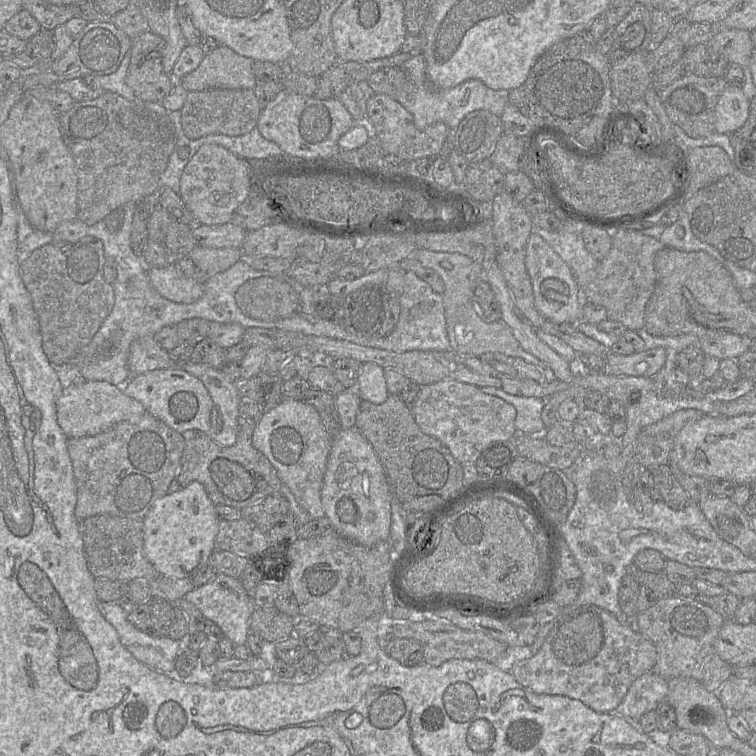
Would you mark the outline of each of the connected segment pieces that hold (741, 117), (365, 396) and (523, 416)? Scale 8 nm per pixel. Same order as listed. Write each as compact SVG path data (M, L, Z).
M727 85L715 107L715 132L732 134L749 116L750 99L741 87Z
M373 362L361 363L356 391L363 400L374 404L383 403L389 395L384 368Z
M483 386L479 388L483 393L499 397L515 407L515 428L518 433L540 435L544 432L544 429L546 429L541 419L541 413L546 400L536 397L511 395L492 386Z

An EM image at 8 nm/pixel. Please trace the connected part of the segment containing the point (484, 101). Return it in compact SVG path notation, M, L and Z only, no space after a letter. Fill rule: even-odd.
M476 79L467 80L449 89L432 88L429 82L428 86L416 86L408 80L397 88L395 100L410 112L418 129L424 129L435 122L443 122L452 130L457 128L467 114L475 110L486 110L500 117L509 103L509 91L493 90Z

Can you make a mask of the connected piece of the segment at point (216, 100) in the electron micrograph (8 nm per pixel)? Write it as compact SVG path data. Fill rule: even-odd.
M252 89L189 91L181 111L184 133L190 139L206 135L240 136L256 127L262 107Z

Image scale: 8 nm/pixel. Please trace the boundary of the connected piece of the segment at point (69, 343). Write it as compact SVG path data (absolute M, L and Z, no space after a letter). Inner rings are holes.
M89 235L76 242L52 241L21 259L20 275L39 318L42 348L54 366L70 362L89 344L114 306L113 285L103 277L105 259L102 241Z

